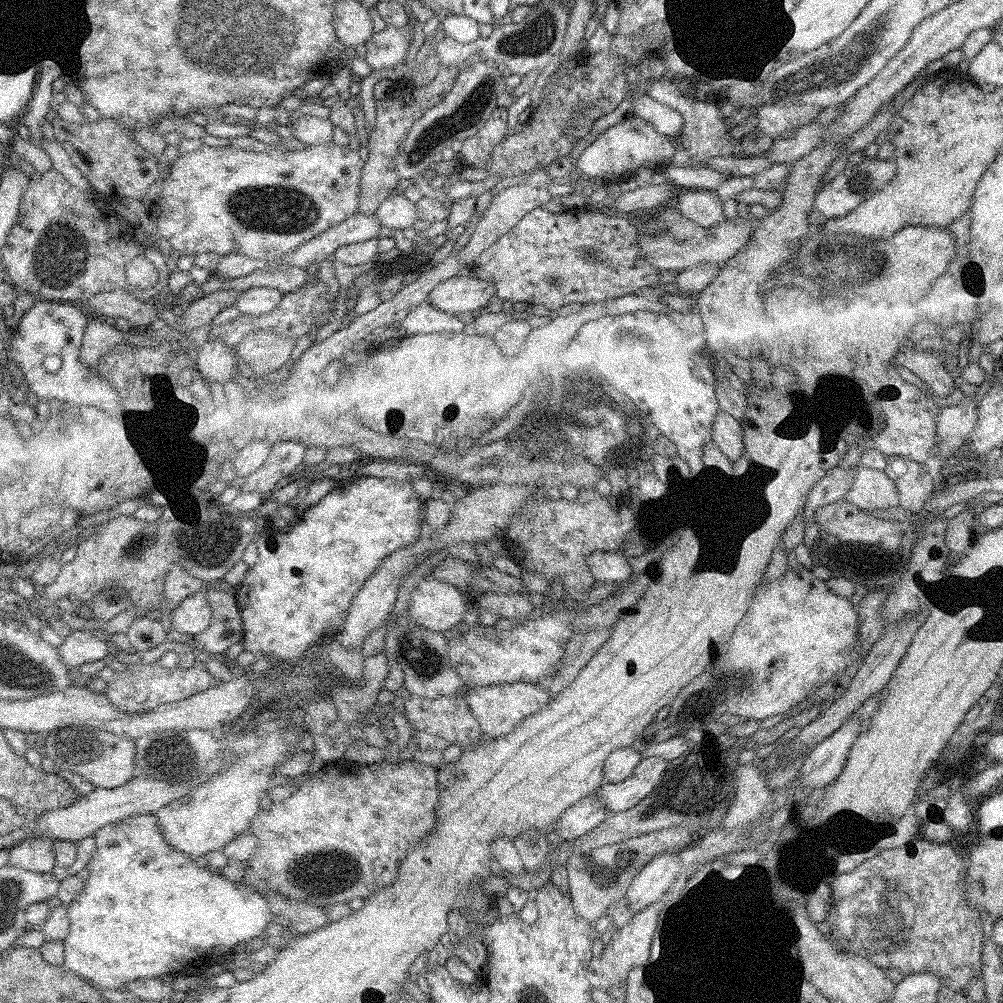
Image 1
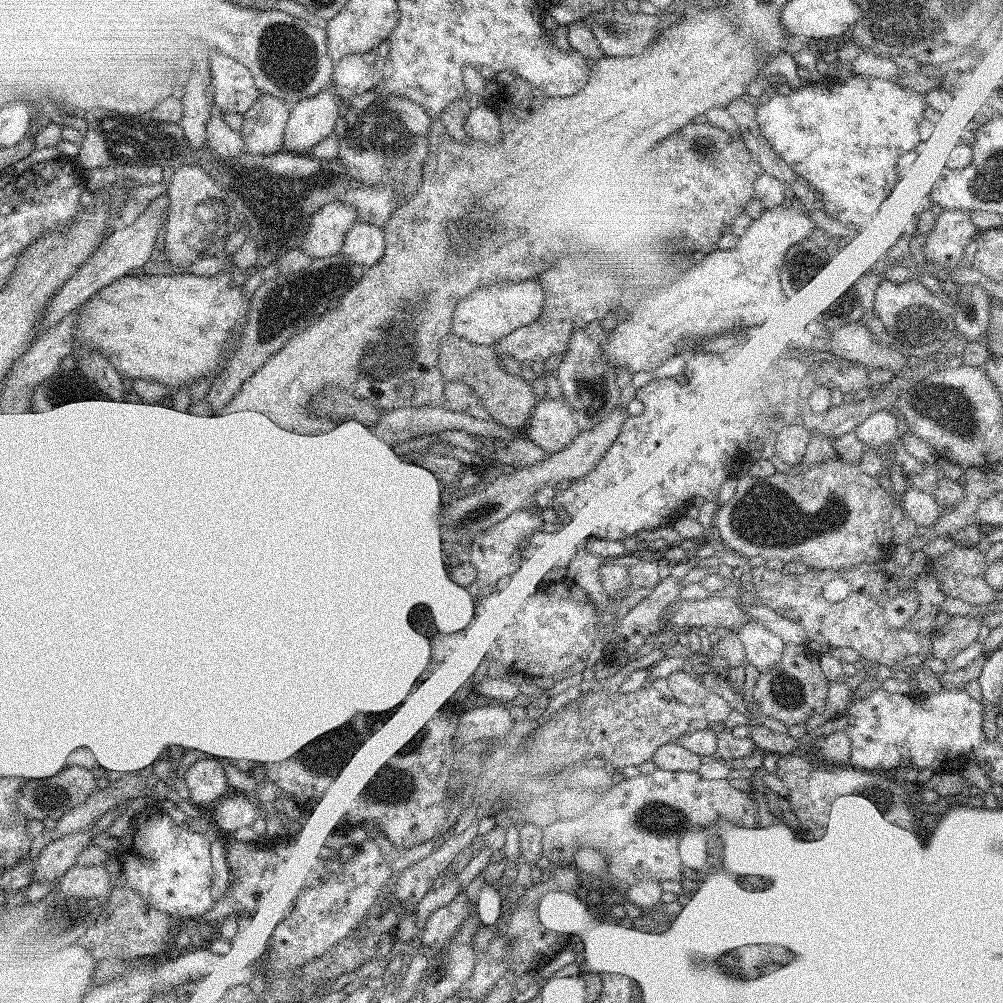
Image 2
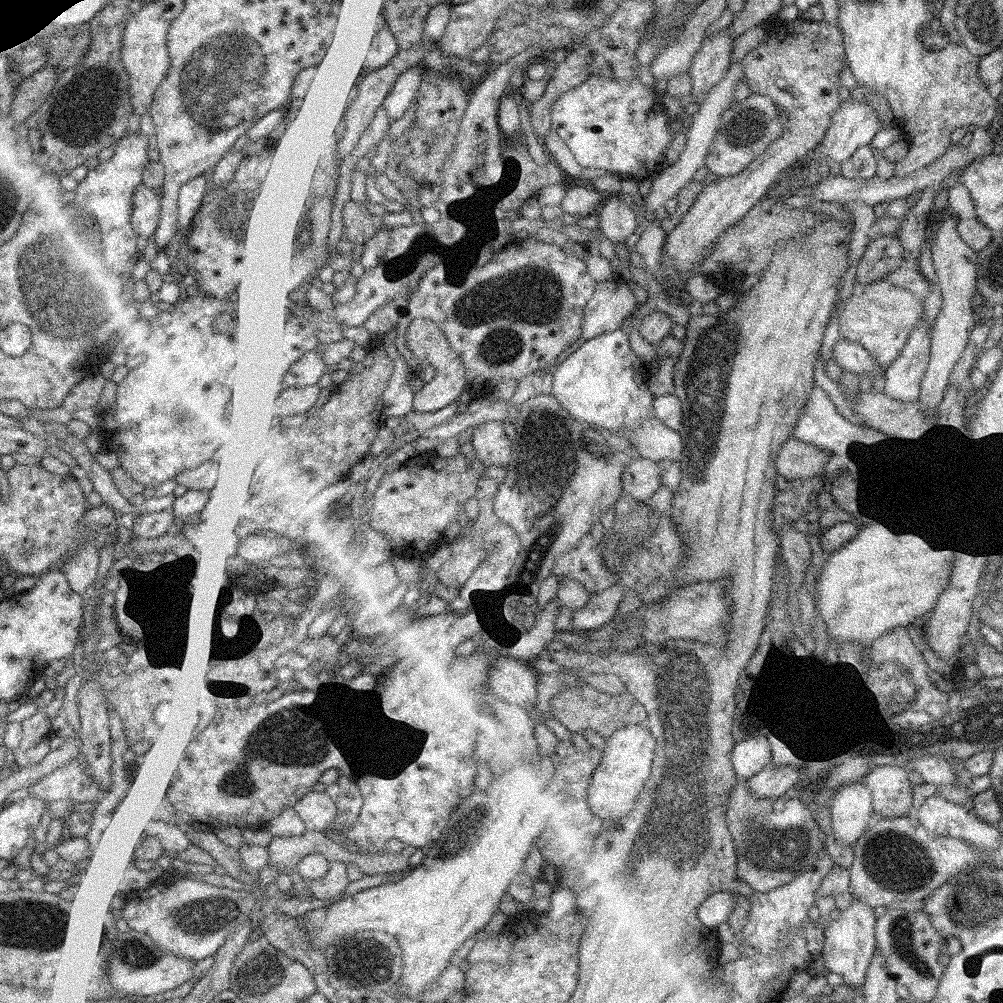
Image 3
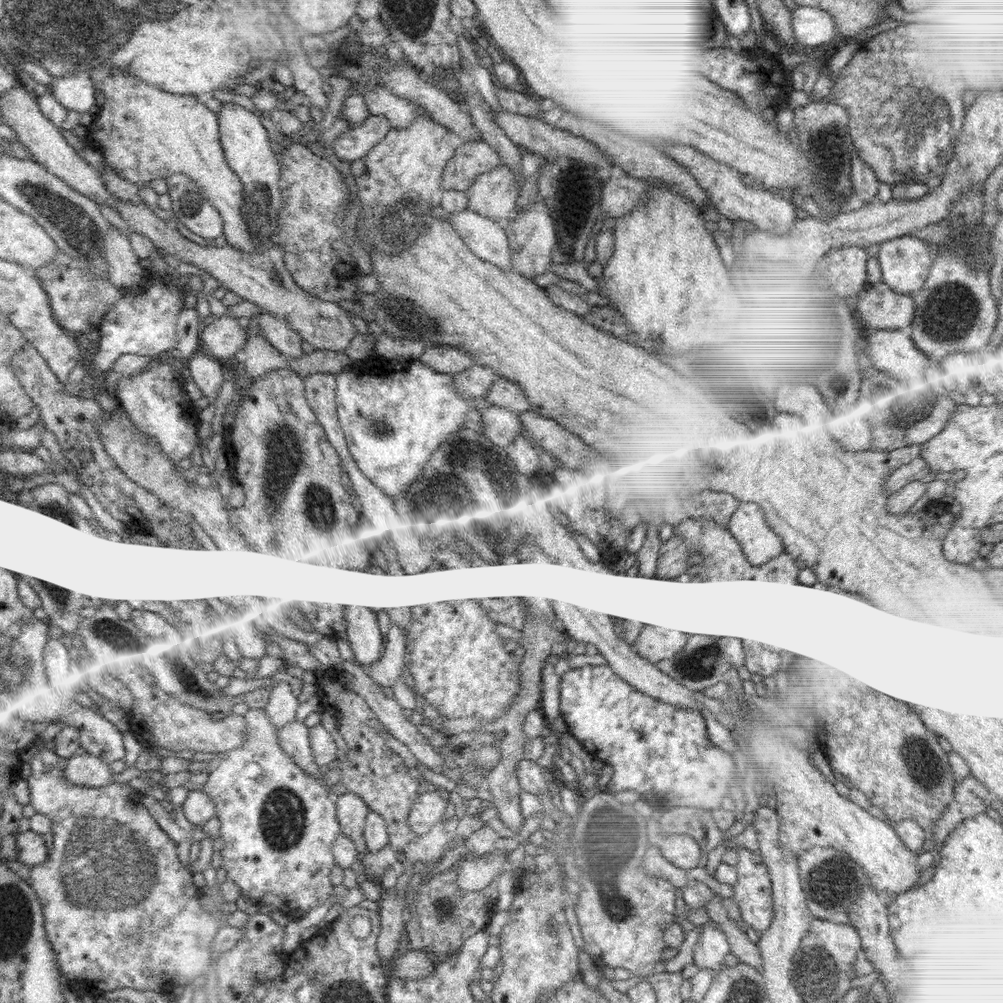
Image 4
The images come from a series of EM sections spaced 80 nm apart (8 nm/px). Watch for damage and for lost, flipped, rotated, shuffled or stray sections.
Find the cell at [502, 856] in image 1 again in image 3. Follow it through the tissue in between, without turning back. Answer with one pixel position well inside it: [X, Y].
[715, 911]

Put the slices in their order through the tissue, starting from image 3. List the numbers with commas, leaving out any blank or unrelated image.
3, 2, 4, 1

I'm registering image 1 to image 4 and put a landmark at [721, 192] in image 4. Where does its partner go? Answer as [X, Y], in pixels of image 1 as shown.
[863, 704]

